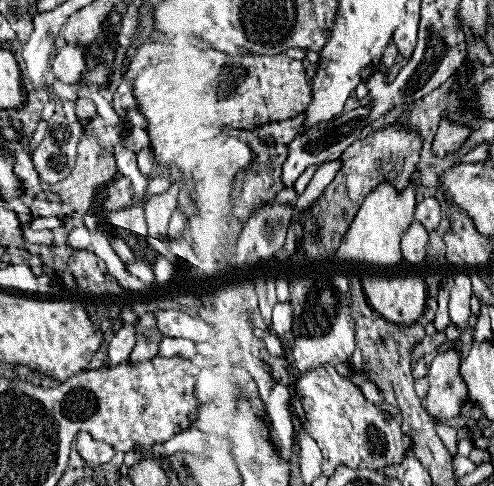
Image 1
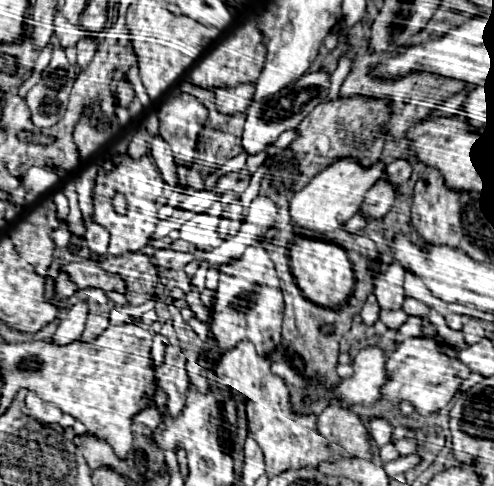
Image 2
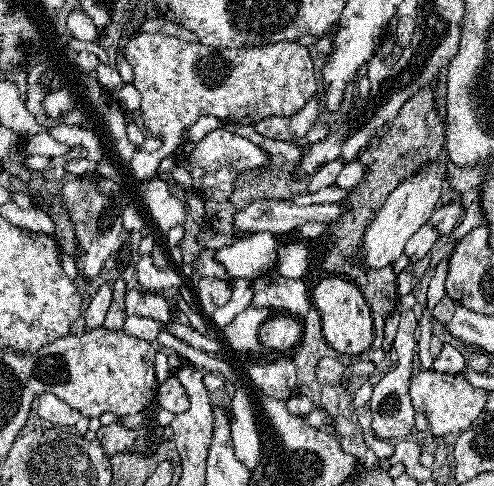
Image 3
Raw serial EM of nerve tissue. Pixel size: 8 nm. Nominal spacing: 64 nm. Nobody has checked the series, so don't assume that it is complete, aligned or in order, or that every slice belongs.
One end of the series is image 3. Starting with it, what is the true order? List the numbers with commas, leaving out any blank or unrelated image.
3, 1, 2

